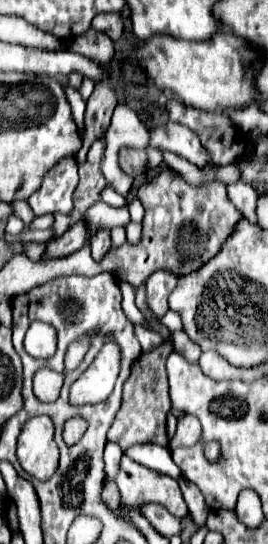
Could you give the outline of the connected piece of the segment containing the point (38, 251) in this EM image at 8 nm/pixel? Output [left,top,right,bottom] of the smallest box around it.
[24,242,48,261]

